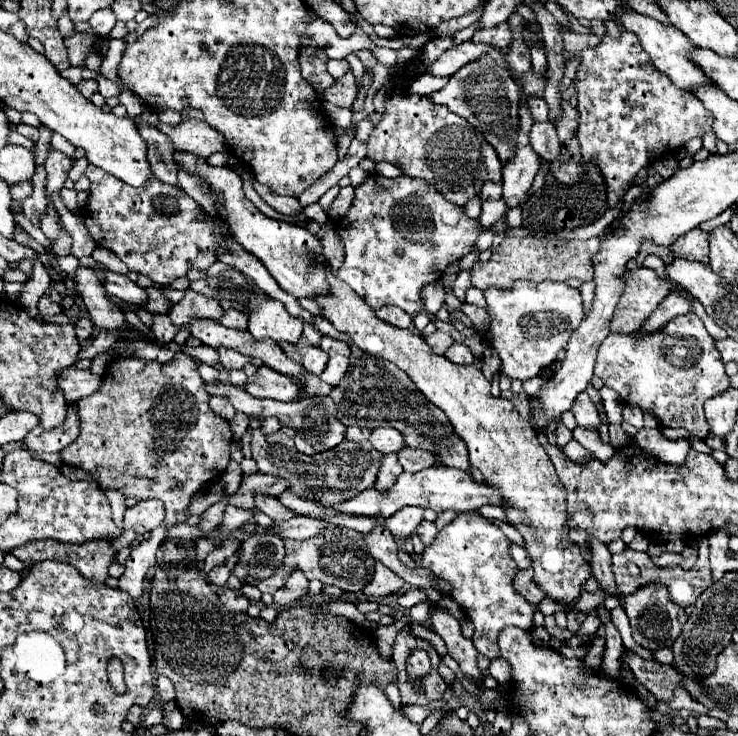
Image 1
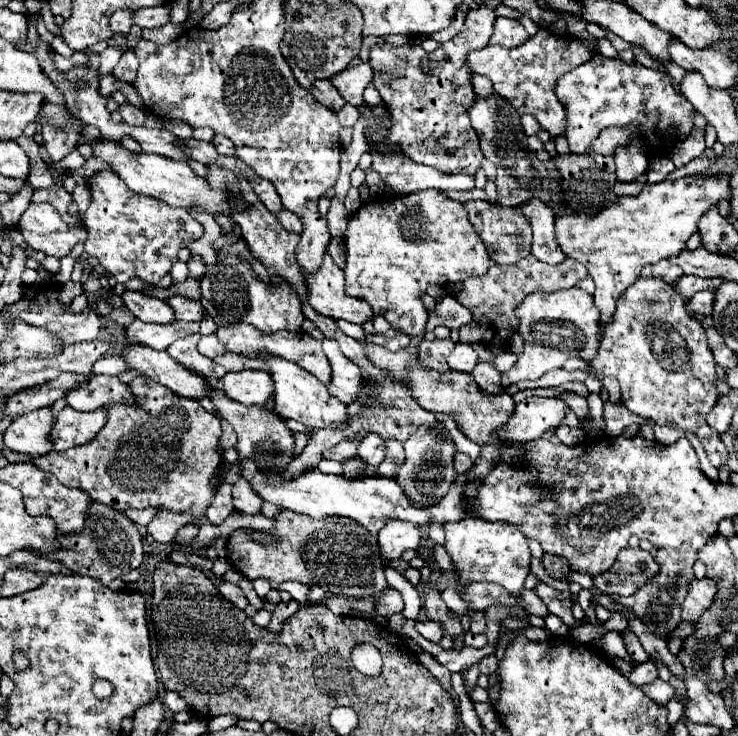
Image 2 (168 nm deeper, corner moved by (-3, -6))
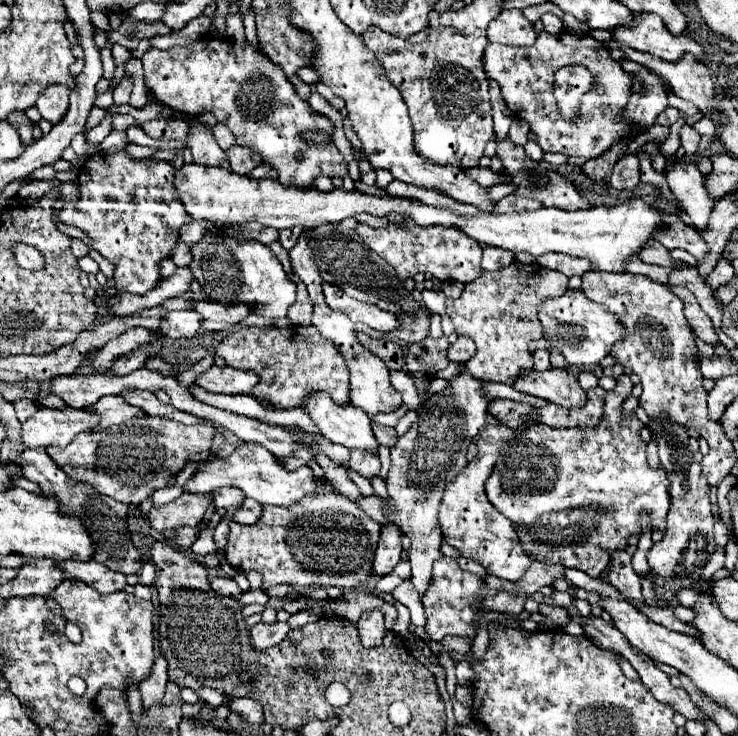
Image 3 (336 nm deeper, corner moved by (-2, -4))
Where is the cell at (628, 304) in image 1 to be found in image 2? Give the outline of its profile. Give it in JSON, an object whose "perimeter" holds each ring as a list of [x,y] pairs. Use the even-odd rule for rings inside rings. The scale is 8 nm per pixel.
{"perimeter":[[[682,275],[674,285],[670,285],[682,301],[692,299],[702,289],[714,289],[720,285],[720,277],[696,277],[696,275]]]}

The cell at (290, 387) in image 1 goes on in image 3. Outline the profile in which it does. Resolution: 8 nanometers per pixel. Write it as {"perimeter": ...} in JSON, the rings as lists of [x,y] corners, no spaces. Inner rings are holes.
{"perimeter":[[[213,365],[207,371],[203,371],[195,379],[195,383],[211,393],[227,393],[227,395],[245,393],[245,395],[249,395],[257,383],[257,377],[251,371],[239,371],[233,367]]]}

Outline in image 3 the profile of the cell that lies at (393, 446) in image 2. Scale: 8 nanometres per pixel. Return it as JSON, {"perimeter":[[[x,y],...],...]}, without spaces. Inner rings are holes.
{"perimeter":[[[373,423],[373,433],[375,433],[375,437],[377,437],[377,441],[381,445],[393,447],[397,443],[397,435],[395,435],[395,429],[393,427],[383,427],[383,425]]]}

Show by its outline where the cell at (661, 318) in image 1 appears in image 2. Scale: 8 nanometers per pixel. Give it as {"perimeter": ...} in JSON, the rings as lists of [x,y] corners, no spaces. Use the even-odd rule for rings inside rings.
{"perimeter":[[[700,291],[696,293],[688,303],[686,303],[686,311],[690,315],[710,315],[712,313],[712,291]]]}

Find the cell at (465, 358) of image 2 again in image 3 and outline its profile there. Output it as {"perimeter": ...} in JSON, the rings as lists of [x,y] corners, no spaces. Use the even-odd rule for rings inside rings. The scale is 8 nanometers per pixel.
{"perimeter":[[[459,337],[455,343],[449,345],[449,351],[447,351],[449,361],[455,361],[455,363],[467,363],[473,355],[475,355],[475,343],[471,341],[471,337]]]}

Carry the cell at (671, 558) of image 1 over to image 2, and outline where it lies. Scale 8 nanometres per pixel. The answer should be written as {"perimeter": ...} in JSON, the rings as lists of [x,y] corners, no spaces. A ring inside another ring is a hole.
{"perimeter":[[[626,547],[616,557],[616,563],[604,575],[594,577],[594,587],[600,593],[616,593],[616,595],[632,595],[644,583],[648,583],[654,575],[660,573],[658,561],[644,549]]]}

